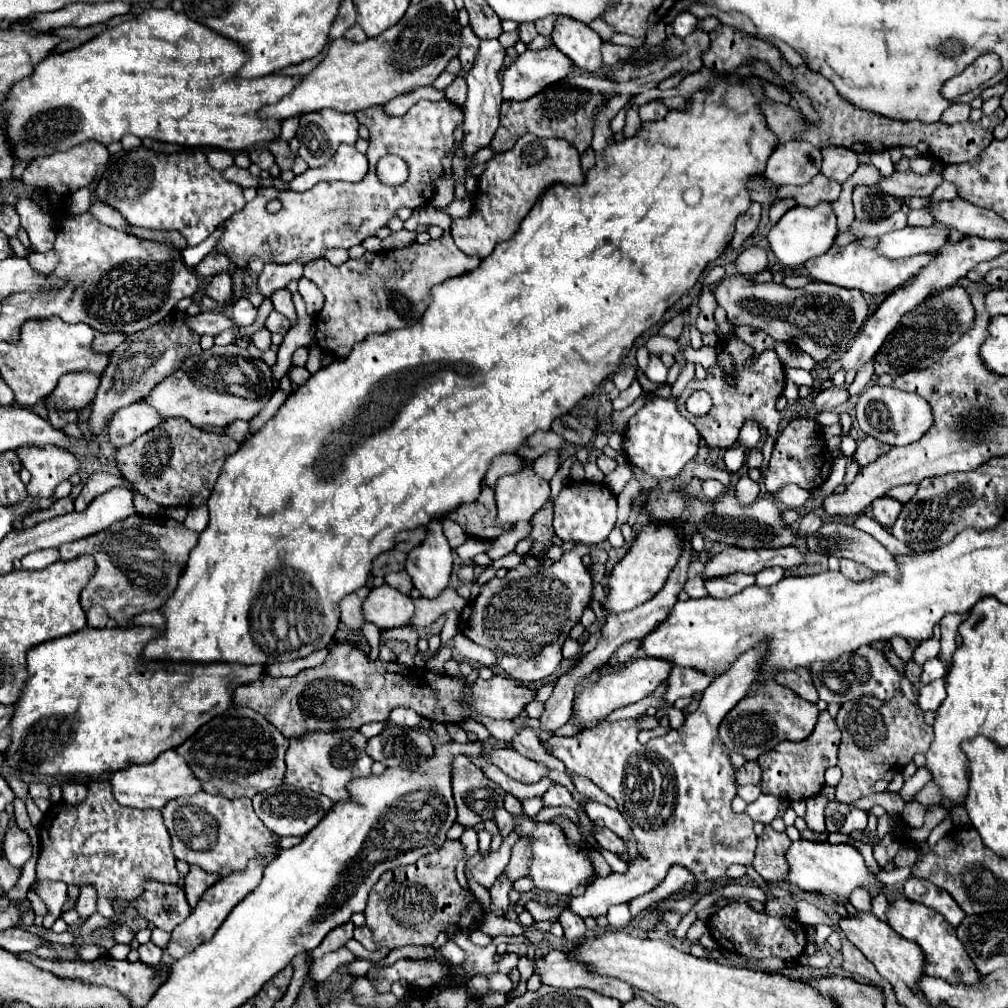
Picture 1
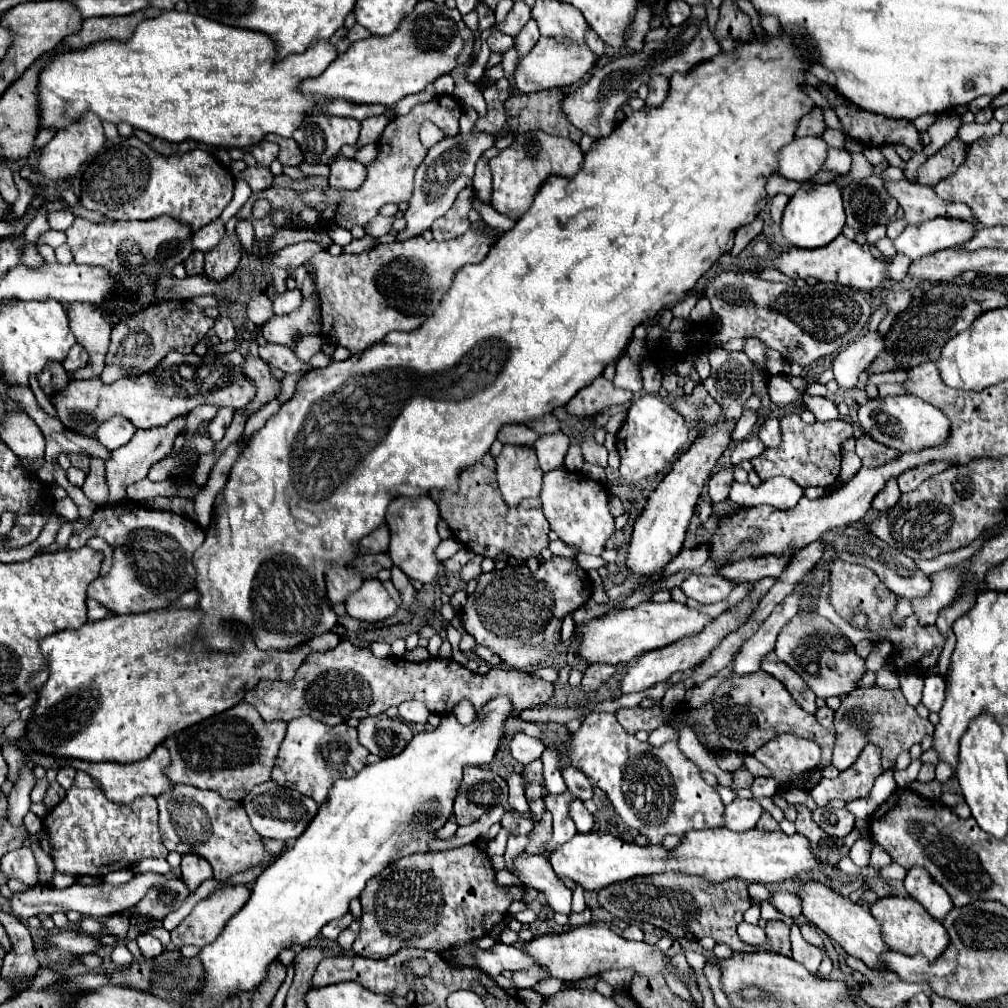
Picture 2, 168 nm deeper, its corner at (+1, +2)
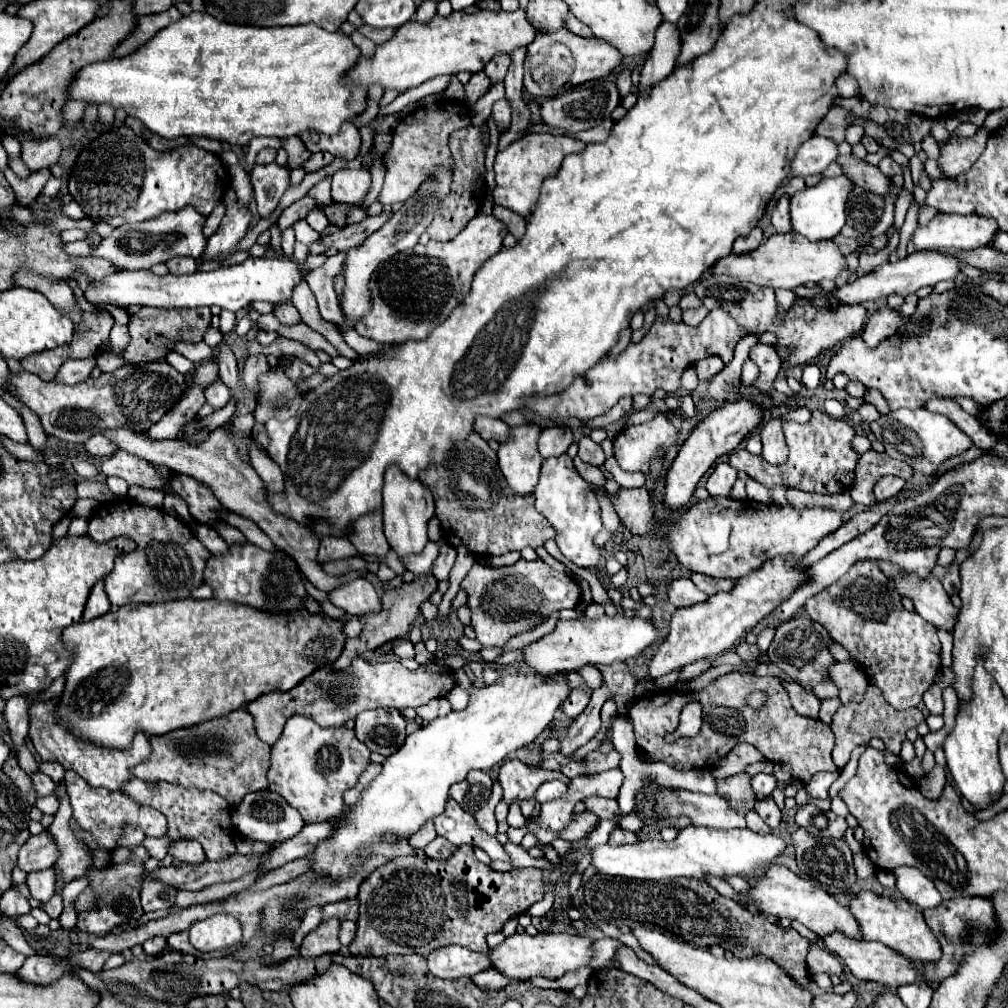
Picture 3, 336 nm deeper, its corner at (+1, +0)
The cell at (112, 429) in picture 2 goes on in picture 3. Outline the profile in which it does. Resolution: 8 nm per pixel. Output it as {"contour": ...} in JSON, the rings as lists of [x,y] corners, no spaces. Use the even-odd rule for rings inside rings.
{"contour":[[[93,435],[87,443],[85,443],[85,449],[93,455],[93,457],[109,457],[117,451],[117,447],[105,437],[105,435]]]}

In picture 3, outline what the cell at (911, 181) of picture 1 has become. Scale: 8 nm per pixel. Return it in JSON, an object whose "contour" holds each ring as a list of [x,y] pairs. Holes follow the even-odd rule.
{"contour":[[[979,127],[973,137],[951,137],[949,143],[941,149],[939,157],[939,167],[943,169],[943,173],[947,177],[957,177],[963,171],[969,171],[983,153],[989,135],[991,133],[985,127]]]}

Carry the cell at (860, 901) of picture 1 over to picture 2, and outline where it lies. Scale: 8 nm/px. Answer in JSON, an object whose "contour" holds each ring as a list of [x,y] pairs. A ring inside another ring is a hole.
{"contour":[[[857,839],[857,843],[851,847],[851,859],[855,865],[869,865],[869,853],[871,853],[871,839]]]}

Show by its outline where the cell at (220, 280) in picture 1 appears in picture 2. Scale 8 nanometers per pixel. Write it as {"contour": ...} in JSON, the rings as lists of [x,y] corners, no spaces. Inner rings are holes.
{"contour":[[[225,235],[225,239],[215,249],[205,253],[205,275],[211,277],[213,281],[227,279],[235,271],[239,257],[241,251],[237,237]]]}

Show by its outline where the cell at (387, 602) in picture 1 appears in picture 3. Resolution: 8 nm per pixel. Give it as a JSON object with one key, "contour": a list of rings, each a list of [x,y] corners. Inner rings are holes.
{"contour":[[[365,577],[351,579],[351,583],[335,587],[335,591],[329,591],[329,601],[349,615],[369,615],[377,613],[381,607],[381,597],[375,591],[375,585]]]}

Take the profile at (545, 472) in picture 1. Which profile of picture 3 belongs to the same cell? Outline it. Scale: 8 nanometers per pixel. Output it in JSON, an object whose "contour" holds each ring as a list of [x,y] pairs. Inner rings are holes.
{"contour":[[[547,427],[539,437],[539,453],[543,459],[563,455],[573,443],[573,433],[569,427]]]}

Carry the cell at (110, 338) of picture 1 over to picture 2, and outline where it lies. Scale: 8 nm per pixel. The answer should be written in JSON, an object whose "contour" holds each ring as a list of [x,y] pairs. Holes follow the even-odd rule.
{"contour":[[[77,343],[77,345],[71,349],[71,353],[67,355],[67,359],[63,361],[63,367],[67,369],[67,373],[73,373],[73,371],[79,369],[87,359],[89,359],[87,349],[83,349],[83,345]]]}

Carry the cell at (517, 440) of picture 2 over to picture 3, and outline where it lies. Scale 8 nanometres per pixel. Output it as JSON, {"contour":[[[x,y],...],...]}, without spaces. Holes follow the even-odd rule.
{"contour":[[[475,417],[475,433],[479,433],[485,441],[495,439],[495,441],[505,441],[509,435],[509,427],[501,419],[493,417]]]}

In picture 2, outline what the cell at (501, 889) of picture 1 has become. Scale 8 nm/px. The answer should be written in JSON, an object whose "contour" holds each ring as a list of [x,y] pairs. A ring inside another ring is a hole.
{"contour":[[[519,835],[519,837],[509,837],[507,841],[507,849],[505,849],[505,871],[513,871],[513,863],[515,857],[519,857],[523,853],[527,845],[527,835]]]}

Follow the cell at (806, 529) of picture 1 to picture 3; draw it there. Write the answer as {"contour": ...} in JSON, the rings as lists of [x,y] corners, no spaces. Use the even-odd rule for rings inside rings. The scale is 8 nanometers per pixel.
{"contour":[[[693,573],[691,581],[695,583],[697,589],[701,589],[707,595],[713,595],[713,593],[719,593],[719,591],[729,591],[735,585],[735,581],[713,579],[713,577],[705,577],[705,575],[699,575],[699,573]]]}

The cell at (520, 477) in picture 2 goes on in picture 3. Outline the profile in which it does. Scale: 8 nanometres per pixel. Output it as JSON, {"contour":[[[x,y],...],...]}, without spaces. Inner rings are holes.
{"contour":[[[535,423],[517,425],[511,427],[511,439],[499,445],[499,469],[517,495],[531,495],[539,481],[543,461],[537,451],[539,433],[541,427]]]}

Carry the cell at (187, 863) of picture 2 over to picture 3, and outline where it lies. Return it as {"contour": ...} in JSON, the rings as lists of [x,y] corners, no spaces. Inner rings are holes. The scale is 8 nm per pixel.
{"contour":[[[179,839],[179,843],[173,843],[169,853],[179,859],[181,863],[203,863],[205,861],[205,851],[195,843],[195,839]]]}

